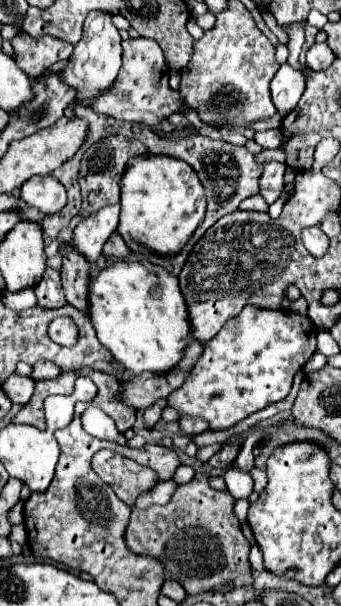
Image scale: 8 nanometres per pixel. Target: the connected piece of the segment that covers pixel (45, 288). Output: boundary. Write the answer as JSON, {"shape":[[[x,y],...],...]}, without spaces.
{"shape":[[[46,268],[44,276],[42,276],[40,284],[34,288],[34,292],[36,292],[38,304],[42,308],[58,308],[58,306],[66,304],[64,290],[60,284],[60,272],[56,272],[56,270]]]}

